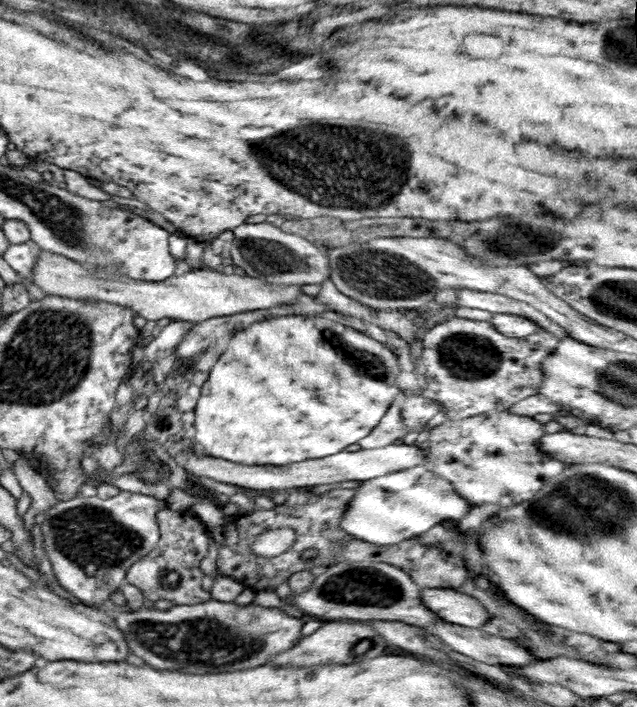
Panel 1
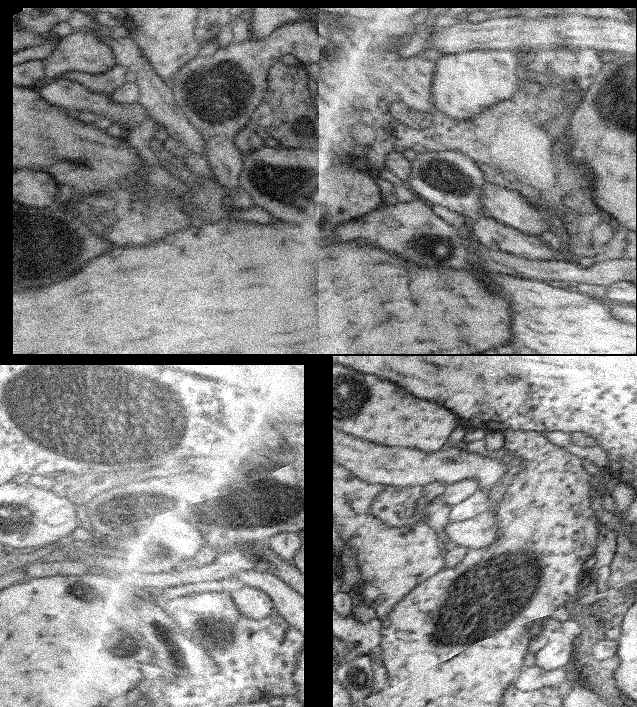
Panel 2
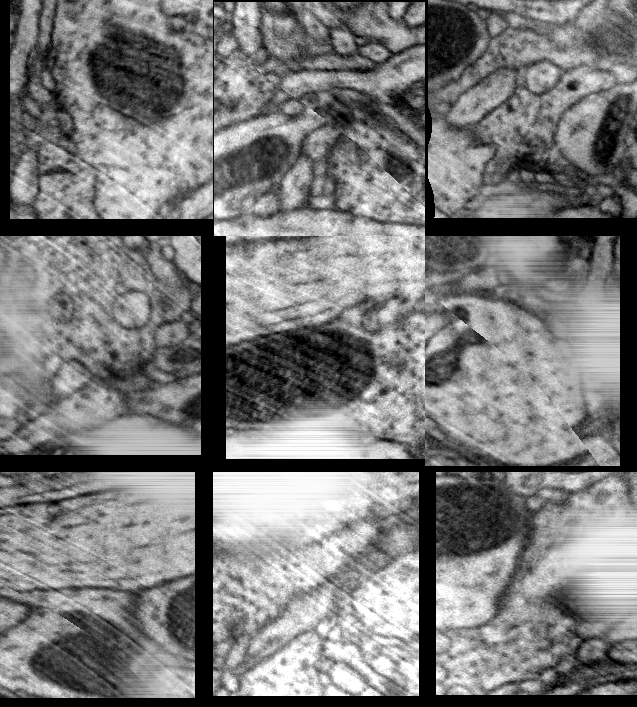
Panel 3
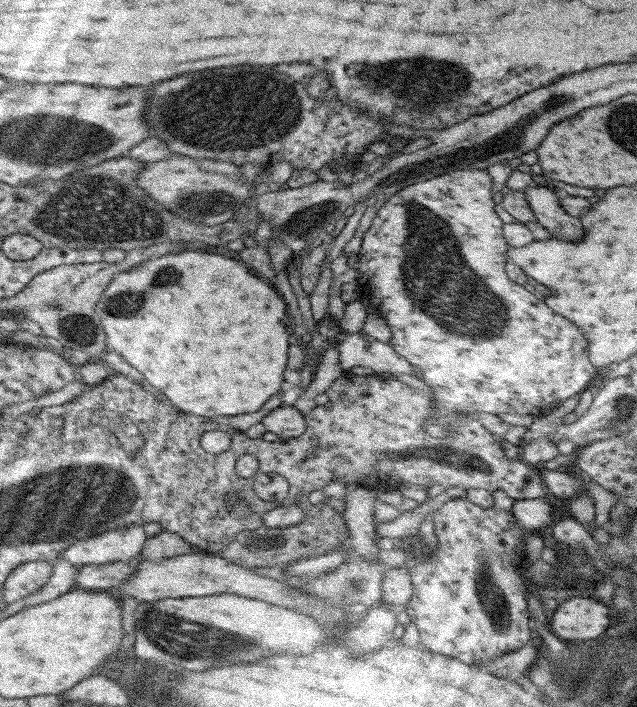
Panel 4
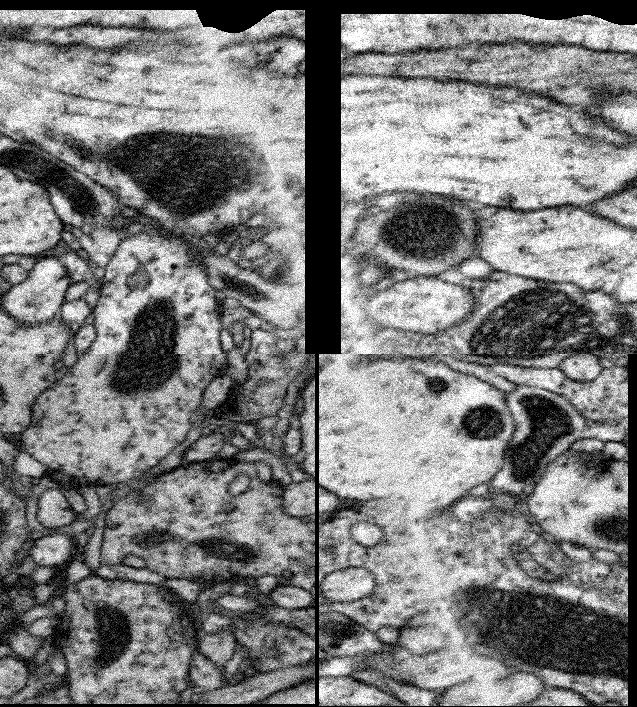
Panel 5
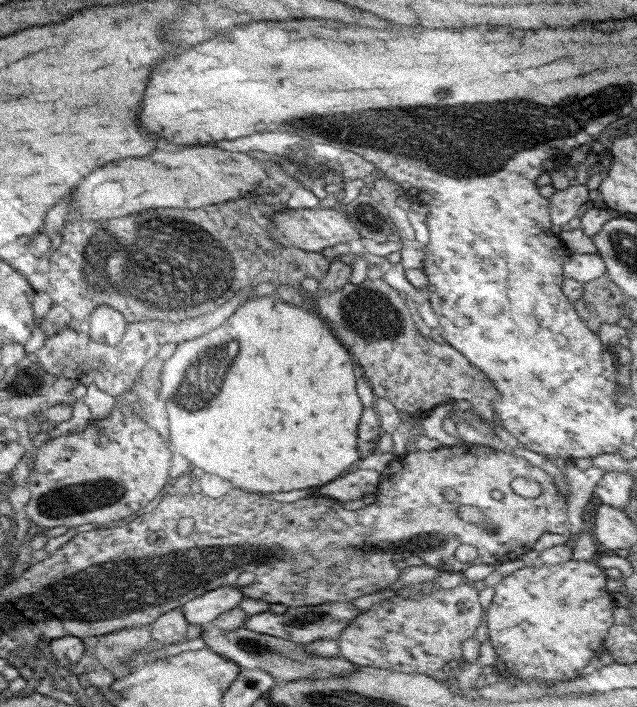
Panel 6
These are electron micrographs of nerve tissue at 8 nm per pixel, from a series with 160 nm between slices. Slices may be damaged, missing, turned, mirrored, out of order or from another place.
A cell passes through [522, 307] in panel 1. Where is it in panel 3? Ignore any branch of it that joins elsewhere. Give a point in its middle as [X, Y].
[472, 106]

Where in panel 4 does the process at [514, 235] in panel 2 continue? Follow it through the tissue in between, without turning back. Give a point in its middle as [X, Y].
[100, 578]

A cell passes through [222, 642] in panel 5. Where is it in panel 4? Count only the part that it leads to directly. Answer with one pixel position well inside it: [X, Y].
[358, 502]

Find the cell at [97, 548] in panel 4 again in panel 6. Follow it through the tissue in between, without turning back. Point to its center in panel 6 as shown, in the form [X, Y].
[199, 611]

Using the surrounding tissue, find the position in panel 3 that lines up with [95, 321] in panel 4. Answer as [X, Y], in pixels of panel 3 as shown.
[618, 150]

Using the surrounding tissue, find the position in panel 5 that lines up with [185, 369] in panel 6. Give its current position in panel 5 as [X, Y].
[499, 402]

